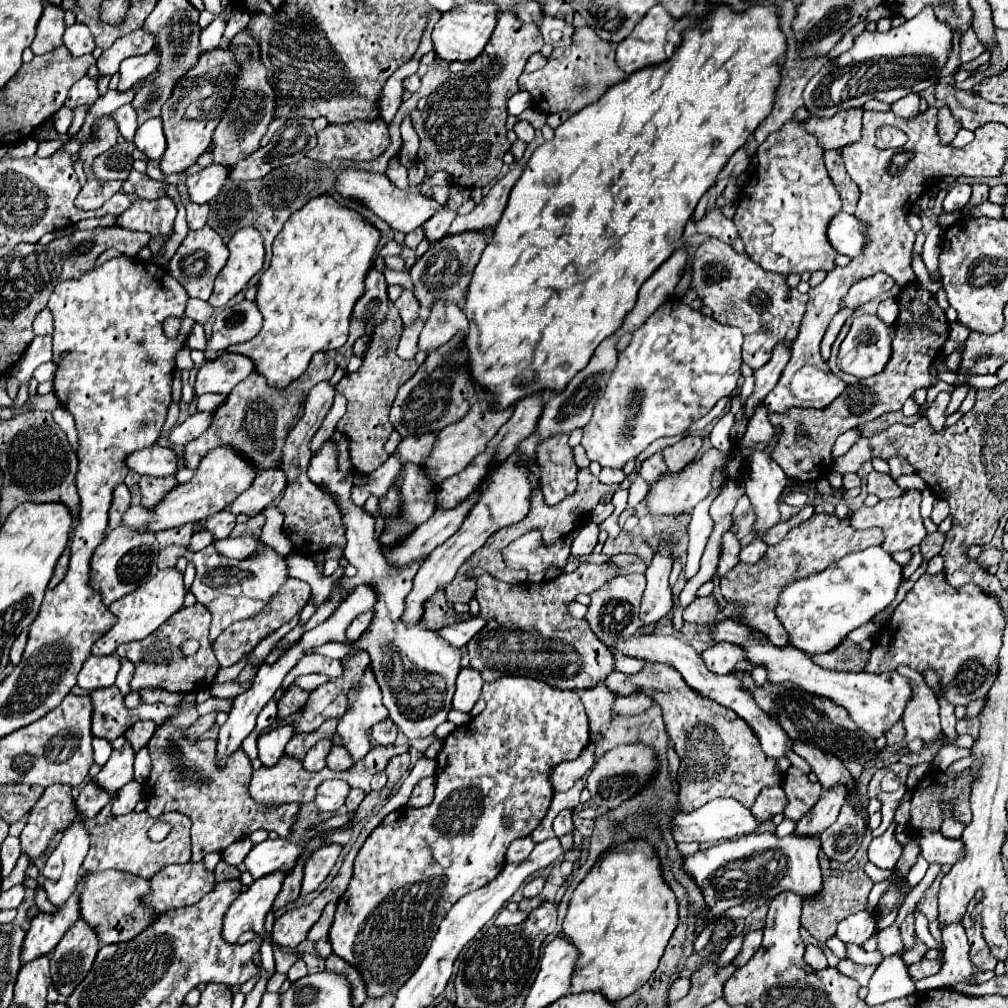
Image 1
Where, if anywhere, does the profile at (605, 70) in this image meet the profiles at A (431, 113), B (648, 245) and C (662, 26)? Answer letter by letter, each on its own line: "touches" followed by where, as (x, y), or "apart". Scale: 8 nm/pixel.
A: touches (517, 81)
B: touches (599, 96)
C: touches (617, 64)

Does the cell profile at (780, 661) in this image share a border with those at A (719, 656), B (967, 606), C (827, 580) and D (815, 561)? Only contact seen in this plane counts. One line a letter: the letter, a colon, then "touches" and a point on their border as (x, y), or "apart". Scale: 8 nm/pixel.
A: touches (742, 650)
B: touches (879, 672)
C: touches (801, 650)
D: touches (774, 643)

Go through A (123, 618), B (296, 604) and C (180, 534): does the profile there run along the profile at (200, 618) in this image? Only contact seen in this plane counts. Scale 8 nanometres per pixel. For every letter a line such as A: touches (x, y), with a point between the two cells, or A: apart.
A: touches (149, 634)
B: touches (214, 655)
C: apart

